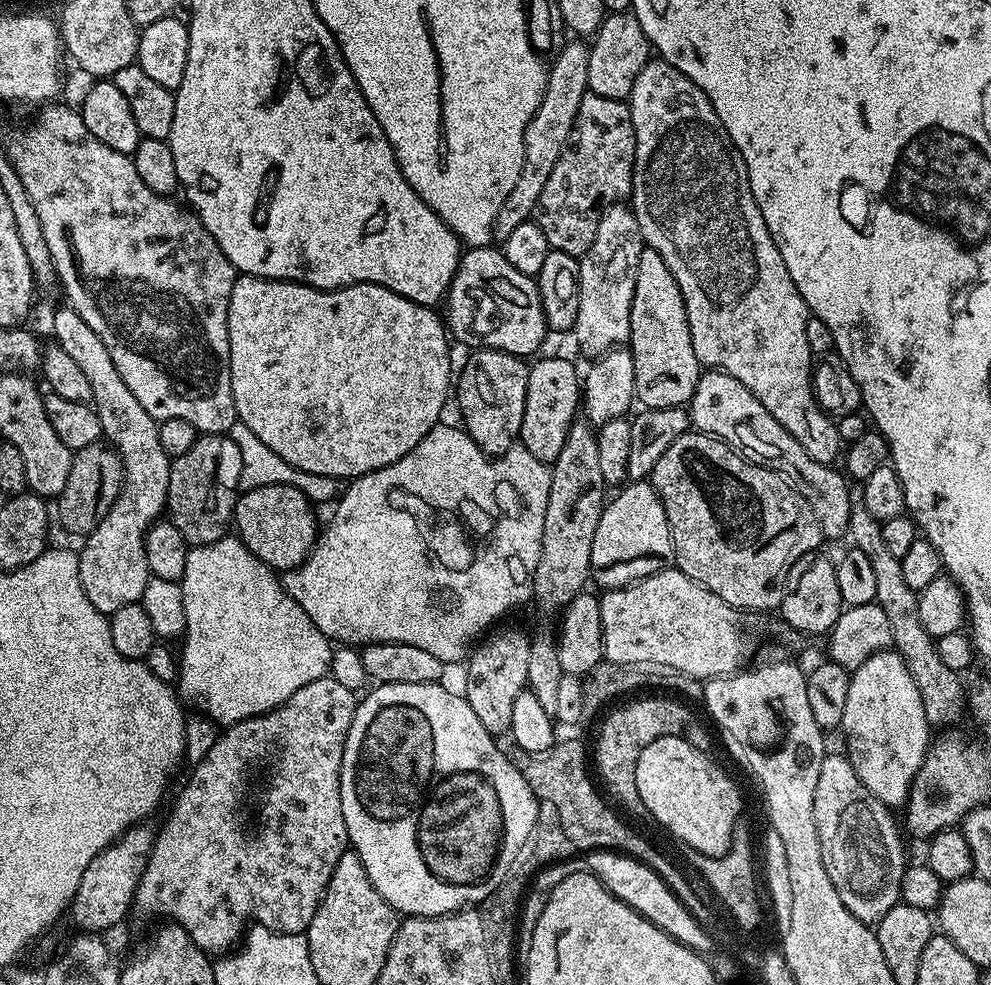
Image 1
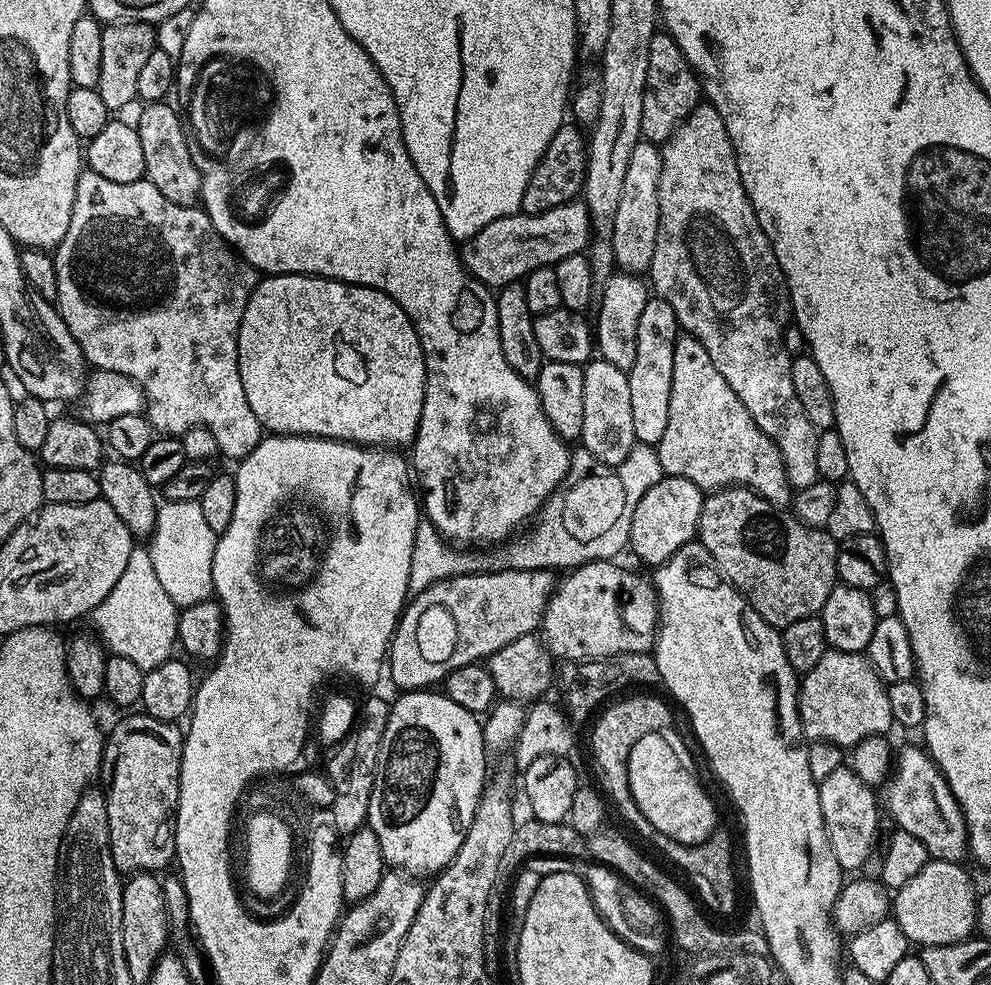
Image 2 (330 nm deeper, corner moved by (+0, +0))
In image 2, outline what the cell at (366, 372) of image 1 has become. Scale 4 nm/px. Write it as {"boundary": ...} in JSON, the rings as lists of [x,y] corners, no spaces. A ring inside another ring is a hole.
{"boundary":[[[268,274],[257,283],[246,302],[242,322],[238,330],[238,374],[242,374],[242,390],[246,390],[246,402],[254,410],[261,429],[282,436],[322,436],[325,440],[342,440],[361,446],[411,445],[422,418],[424,401],[424,351],[412,319],[394,302],[394,298],[377,288],[361,284],[344,284],[340,280],[327,280],[324,276],[303,274]]]}

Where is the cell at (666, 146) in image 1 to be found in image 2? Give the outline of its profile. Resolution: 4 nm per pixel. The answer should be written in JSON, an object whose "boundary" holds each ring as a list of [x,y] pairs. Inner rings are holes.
{"boundary":[[[701,102],[690,113],[673,132],[671,138],[662,145],[662,174],[658,178],[658,238],[654,242],[654,258],[650,269],[651,287],[655,295],[661,296],[670,306],[676,315],[676,323],[687,335],[698,338],[702,346],[706,346],[706,354],[710,362],[726,378],[730,390],[738,394],[742,406],[750,410],[754,422],[767,434],[778,446],[782,454],[782,462],[786,470],[788,485],[794,490],[799,490],[810,486],[818,478],[818,442],[816,441],[818,429],[806,418],[806,410],[802,410],[802,402],[798,402],[798,394],[794,394],[794,382],[792,381],[793,357],[789,356],[784,349],[784,330],[790,320],[790,304],[786,299],[786,288],[784,285],[784,275],[780,273],[780,267],[776,261],[776,255],[772,249],[772,243],[768,241],[768,235],[762,230],[758,218],[752,209],[750,198],[742,186],[742,178],[738,174],[736,165],[736,155],[732,149],[730,138],[726,134],[726,126],[718,114],[718,110],[713,108],[711,103]]]}

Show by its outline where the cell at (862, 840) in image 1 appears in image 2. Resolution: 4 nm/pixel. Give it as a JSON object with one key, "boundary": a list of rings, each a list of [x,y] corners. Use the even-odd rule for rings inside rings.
{"boundary":[[[845,766],[834,770],[824,780],[819,781],[822,814],[826,822],[826,830],[830,838],[830,846],[834,850],[834,858],[838,858],[841,869],[852,874],[872,856],[872,847],[876,844],[876,827],[880,824],[880,808],[876,805],[873,785],[863,781],[854,768]]]}

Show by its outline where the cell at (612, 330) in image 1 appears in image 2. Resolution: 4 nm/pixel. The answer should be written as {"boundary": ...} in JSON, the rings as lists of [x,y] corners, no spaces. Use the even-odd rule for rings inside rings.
{"boundary":[[[641,138],[630,154],[630,166],[626,166],[626,182],[622,182],[622,199],[618,201],[618,214],[612,223],[612,249],[616,255],[616,268],[624,274],[644,274],[652,267],[654,242],[658,238],[658,178],[662,174],[662,152],[657,145]]]}

